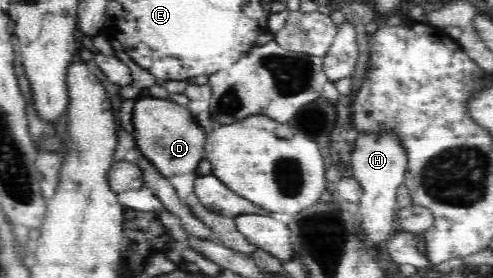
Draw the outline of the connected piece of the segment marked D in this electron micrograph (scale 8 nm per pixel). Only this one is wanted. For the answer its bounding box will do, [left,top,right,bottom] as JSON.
[132,95,209,177]

